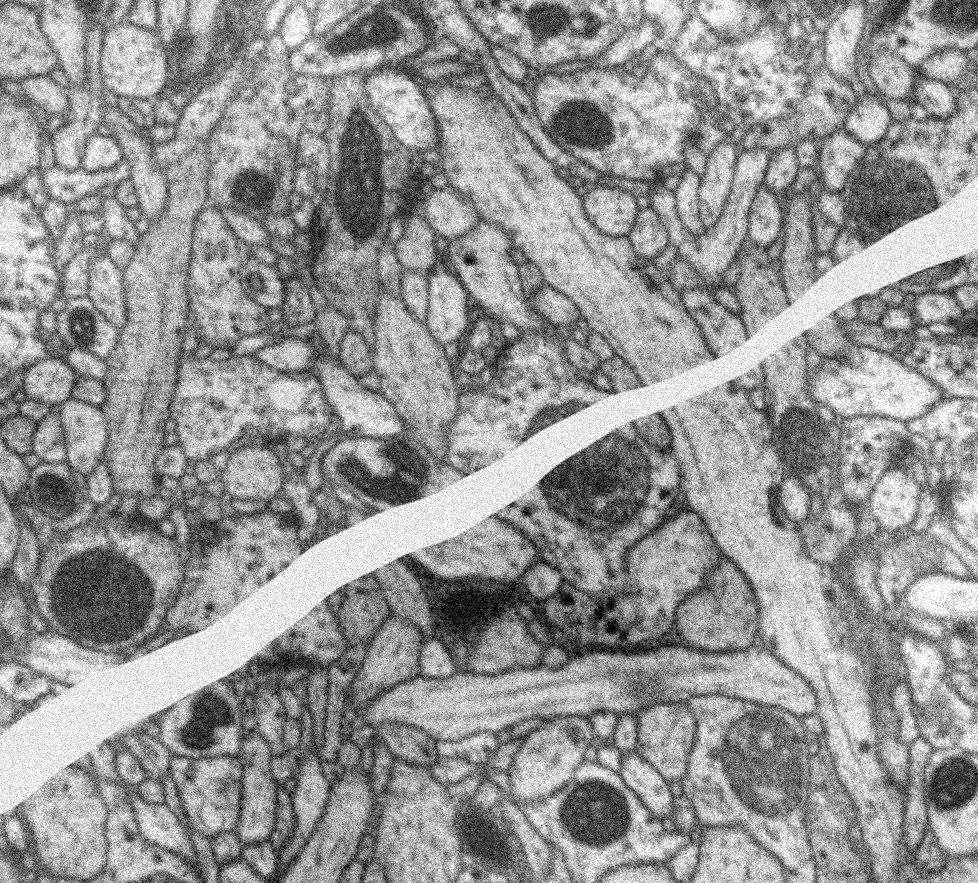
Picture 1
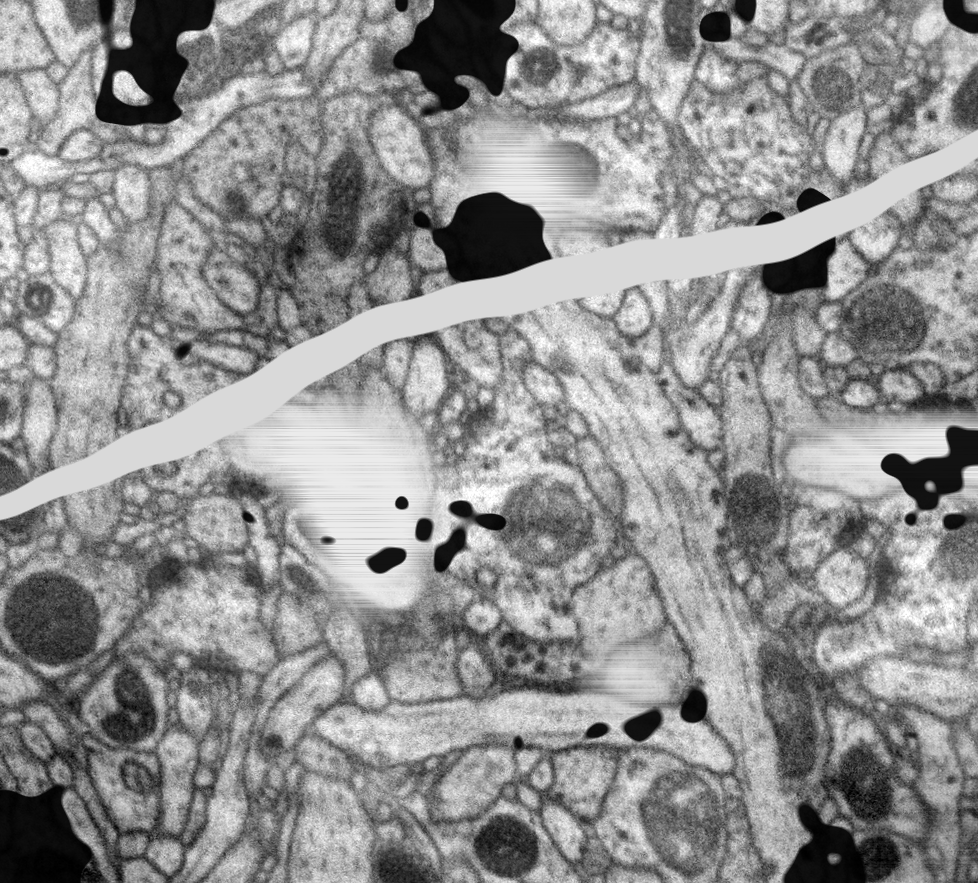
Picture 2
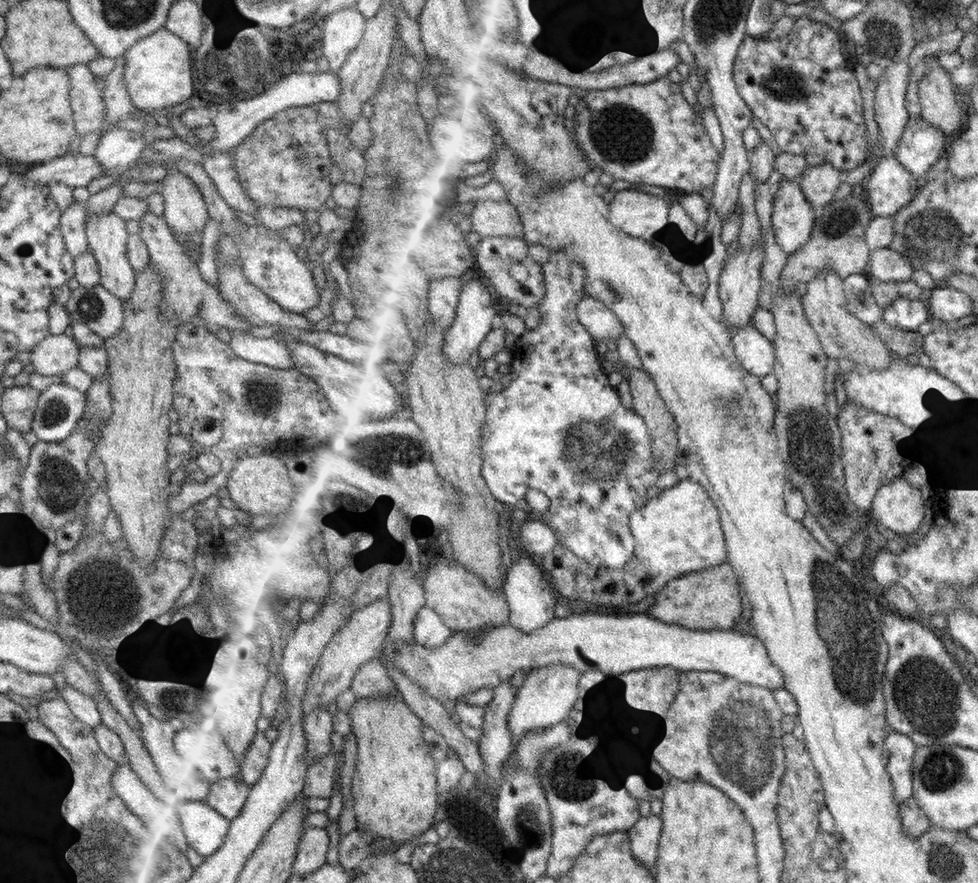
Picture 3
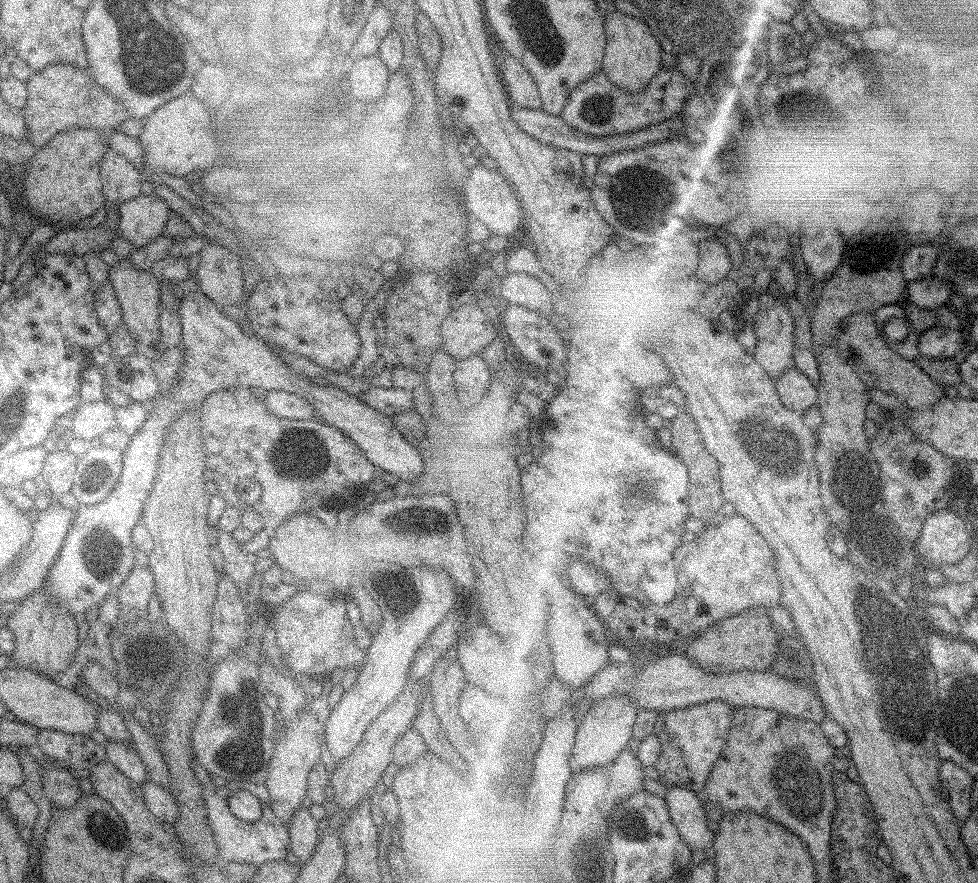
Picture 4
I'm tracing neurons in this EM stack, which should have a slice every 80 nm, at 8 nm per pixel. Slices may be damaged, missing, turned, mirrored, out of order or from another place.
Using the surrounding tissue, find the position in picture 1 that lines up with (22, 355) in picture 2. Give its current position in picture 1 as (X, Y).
(69, 384)

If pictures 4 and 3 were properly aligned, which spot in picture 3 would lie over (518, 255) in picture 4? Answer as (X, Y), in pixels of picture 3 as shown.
(495, 186)

